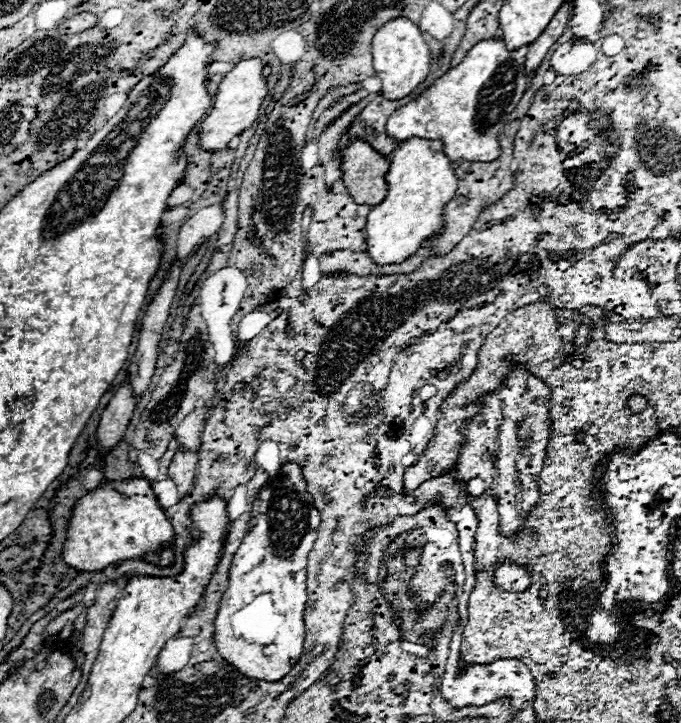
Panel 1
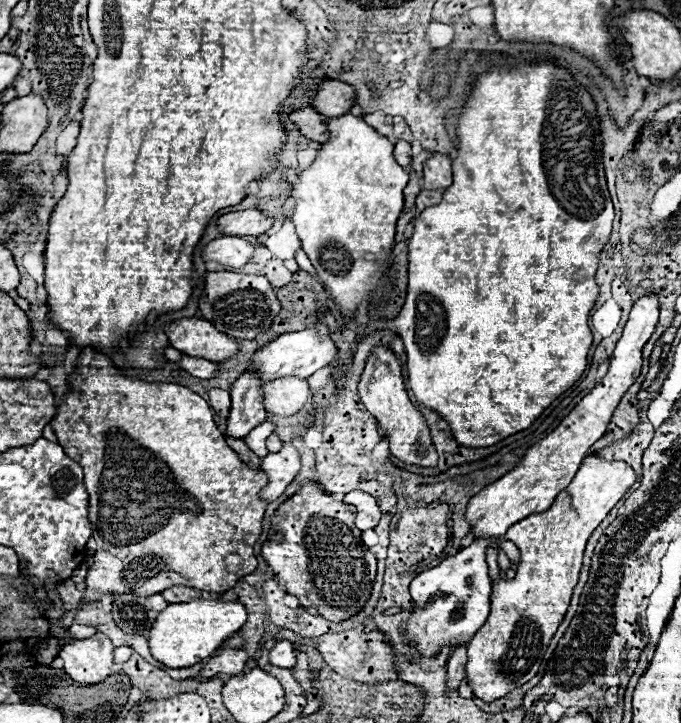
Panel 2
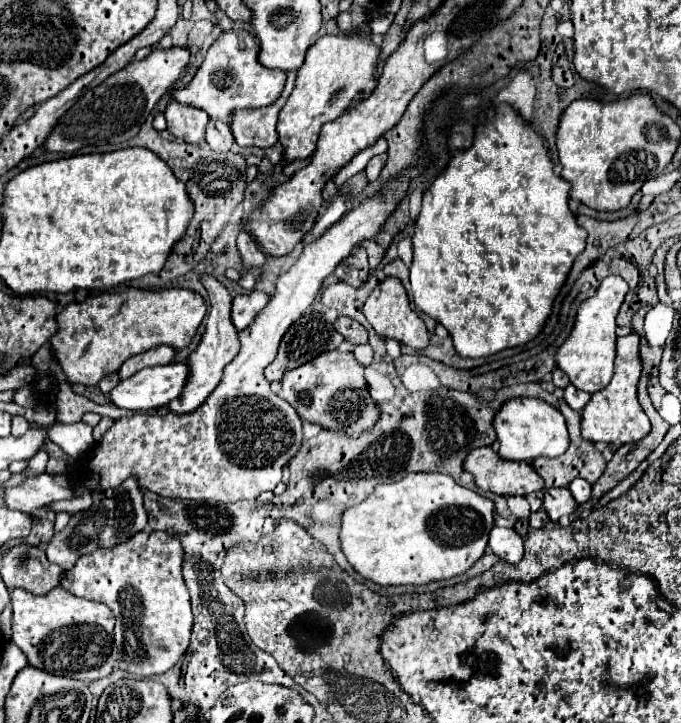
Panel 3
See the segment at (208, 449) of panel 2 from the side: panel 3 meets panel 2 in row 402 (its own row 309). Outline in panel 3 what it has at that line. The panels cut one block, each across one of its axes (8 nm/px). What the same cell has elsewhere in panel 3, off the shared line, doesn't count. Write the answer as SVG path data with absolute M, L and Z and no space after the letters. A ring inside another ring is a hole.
M124 288L124 290L108 290L102 294L90 294L84 302L72 302L62 308L56 316L60 330L50 338L52 348L56 350L58 364L70 384L78 382L84 386L96 386L106 374L118 372L118 368L130 356L156 348L160 344L172 346L174 350L186 348L200 322L206 316L206 302L200 294L186 288L164 288L164 290L142 290L142 288Z

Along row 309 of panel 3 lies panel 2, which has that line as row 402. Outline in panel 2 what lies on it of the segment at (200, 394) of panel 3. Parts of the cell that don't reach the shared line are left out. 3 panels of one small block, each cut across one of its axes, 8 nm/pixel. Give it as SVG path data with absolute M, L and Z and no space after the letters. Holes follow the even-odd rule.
M212 388L208 392L208 396L210 396L210 406L214 408L214 412L220 418L226 418L228 412L230 412L230 392L228 390L220 390L220 388Z

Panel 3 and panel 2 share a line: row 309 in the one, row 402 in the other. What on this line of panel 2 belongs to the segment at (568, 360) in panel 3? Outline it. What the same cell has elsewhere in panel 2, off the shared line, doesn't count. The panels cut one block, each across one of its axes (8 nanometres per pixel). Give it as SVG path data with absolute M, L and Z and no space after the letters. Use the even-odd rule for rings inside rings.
M650 294L636 300L630 318L626 322L626 328L622 332L622 338L614 348L610 360L610 372L606 374L602 384L594 386L594 390L576 404L576 408L560 422L560 426L552 434L548 434L544 440L528 448L528 452L514 470L510 470L506 476L482 488L476 496L470 498L466 508L466 520L470 524L474 538L486 538L486 536L500 538L508 532L512 524L524 520L530 514L546 512L546 508L550 508L558 492L562 492L576 476L584 456L588 454L588 448L606 434L616 406L620 404L628 388L634 384L634 380L640 376L642 348L652 336L656 324L658 324L658 298Z

